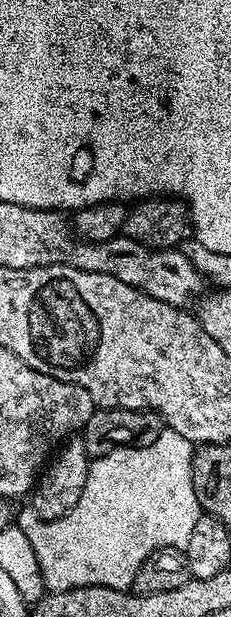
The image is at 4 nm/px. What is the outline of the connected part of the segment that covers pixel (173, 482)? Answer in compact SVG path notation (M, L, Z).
M164 429L160 437L146 447L116 447L112 453L97 456L91 462L84 493L80 493L80 501L76 501L67 515L49 521L23 522L20 528L32 545L45 590L111 587L125 591L132 587L137 570L150 554L165 547L186 548L200 514L192 477L195 450L195 444L169 429Z

